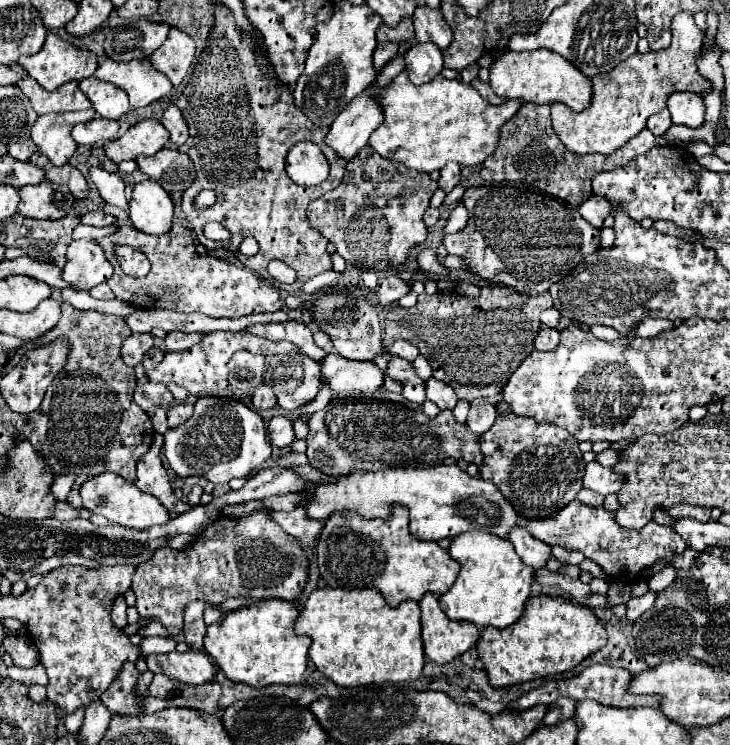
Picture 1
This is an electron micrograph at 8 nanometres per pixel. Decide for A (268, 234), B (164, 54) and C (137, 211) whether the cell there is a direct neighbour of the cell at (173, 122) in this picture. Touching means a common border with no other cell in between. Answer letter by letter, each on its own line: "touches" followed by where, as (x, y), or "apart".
A: touches (184, 119)
B: apart
C: apart

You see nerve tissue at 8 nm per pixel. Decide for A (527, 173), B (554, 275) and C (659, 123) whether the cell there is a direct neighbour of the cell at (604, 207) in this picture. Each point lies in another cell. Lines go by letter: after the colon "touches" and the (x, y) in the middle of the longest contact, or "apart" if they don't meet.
A: touches (585, 199)
B: touches (587, 220)
C: apart

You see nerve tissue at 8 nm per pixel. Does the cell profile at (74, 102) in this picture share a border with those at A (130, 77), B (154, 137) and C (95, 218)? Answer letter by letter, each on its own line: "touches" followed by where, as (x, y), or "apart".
A: apart
B: apart
C: apart

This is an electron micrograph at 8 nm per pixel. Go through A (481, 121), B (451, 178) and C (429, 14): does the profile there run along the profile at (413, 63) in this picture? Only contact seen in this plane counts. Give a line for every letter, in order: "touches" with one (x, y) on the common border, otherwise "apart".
A: touches (420, 84)
B: apart
C: touches (430, 42)

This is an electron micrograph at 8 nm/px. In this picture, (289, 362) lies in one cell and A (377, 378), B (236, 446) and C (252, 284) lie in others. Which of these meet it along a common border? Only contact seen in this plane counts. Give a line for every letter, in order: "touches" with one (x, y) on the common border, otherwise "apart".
A: touches (319, 375)
B: apart
C: apart

